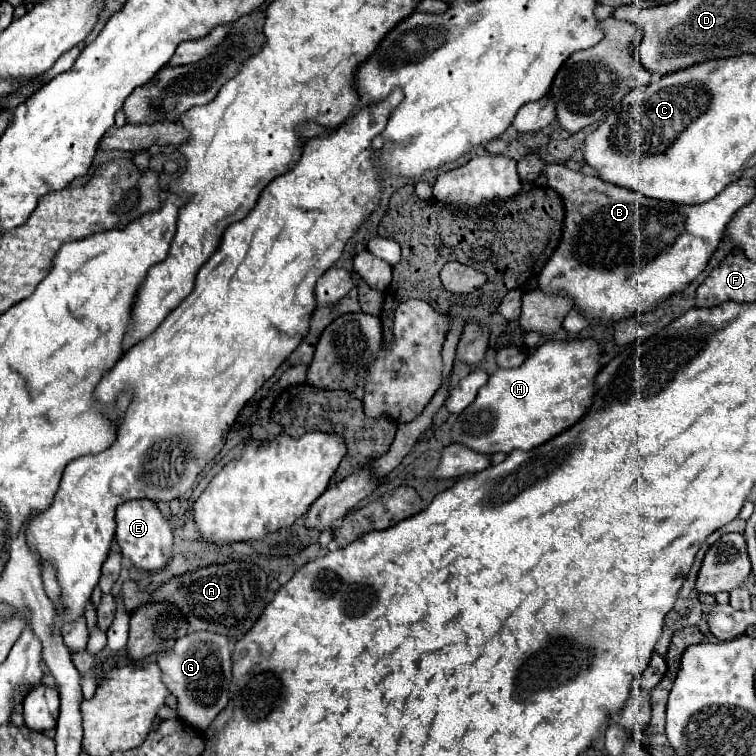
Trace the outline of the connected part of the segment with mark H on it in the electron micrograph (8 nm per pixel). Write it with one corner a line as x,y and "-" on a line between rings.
569,339
569,341
547,341
533,355
529,355
519,367
497,369
489,381
479,389
477,399
457,417
457,423
451,429
451,439
463,443
479,453
511,453
515,449
529,451
545,441
557,437
575,425
593,405
595,397
595,377
601,371
601,353
603,347
595,339

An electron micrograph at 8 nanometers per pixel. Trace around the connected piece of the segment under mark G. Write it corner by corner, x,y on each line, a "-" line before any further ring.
189,631
179,637
173,649
157,653
157,665
163,673
163,683
177,699
177,713
189,727
203,733
211,721
225,709
231,683
231,649
229,639
217,633

